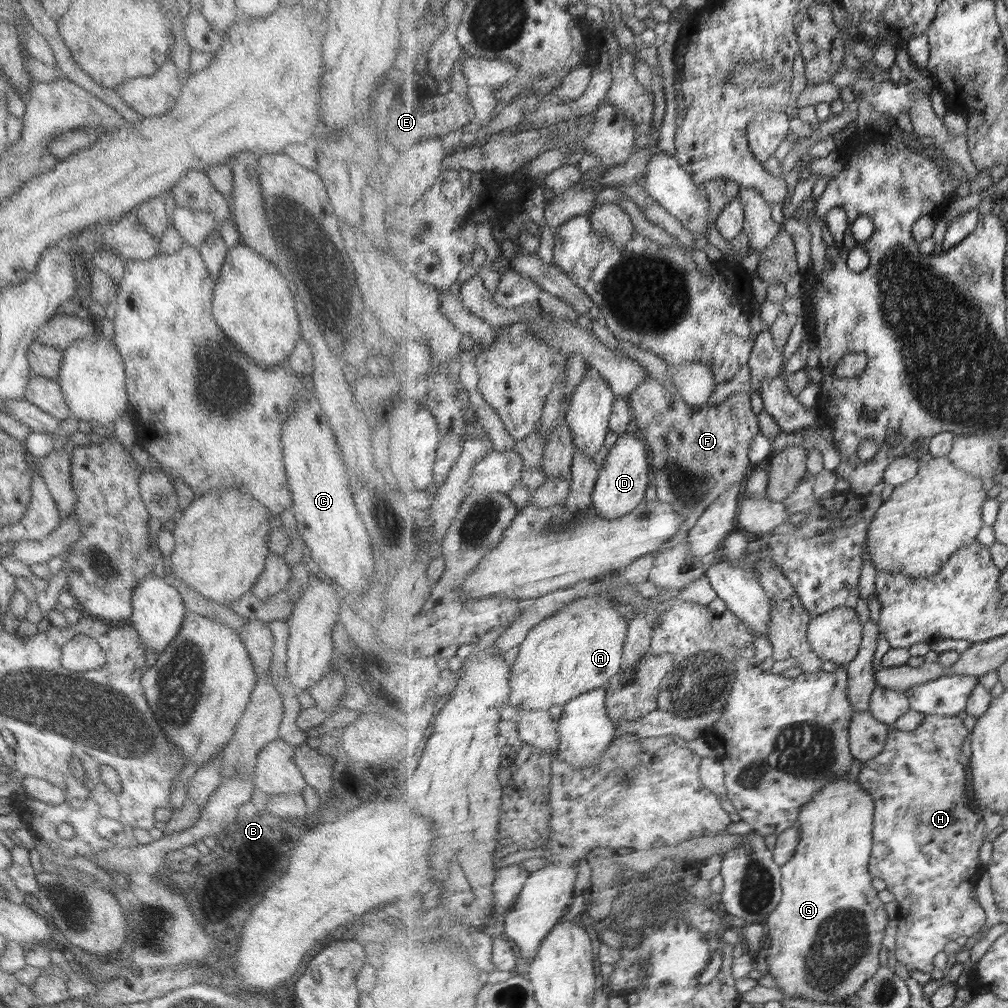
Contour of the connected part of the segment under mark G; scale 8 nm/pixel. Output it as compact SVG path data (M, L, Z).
M848 774L824 786L800 810L801 840L795 856L782 866L783 896L779 906L767 917L765 926L771 945L766 963L784 997L804 997L817 1003L842 1004L857 995L881 967L881 948L885 928L891 925L885 903L873 888L873 873L868 864L874 847L876 801L858 779Z

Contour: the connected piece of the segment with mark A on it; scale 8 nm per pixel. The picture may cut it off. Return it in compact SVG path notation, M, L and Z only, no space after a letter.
M583 597L529 631L526 639L520 644L519 654L512 665L510 706L520 706L522 710L563 707L575 698L604 687L621 672L630 620L613 610L612 602L611 597Z

